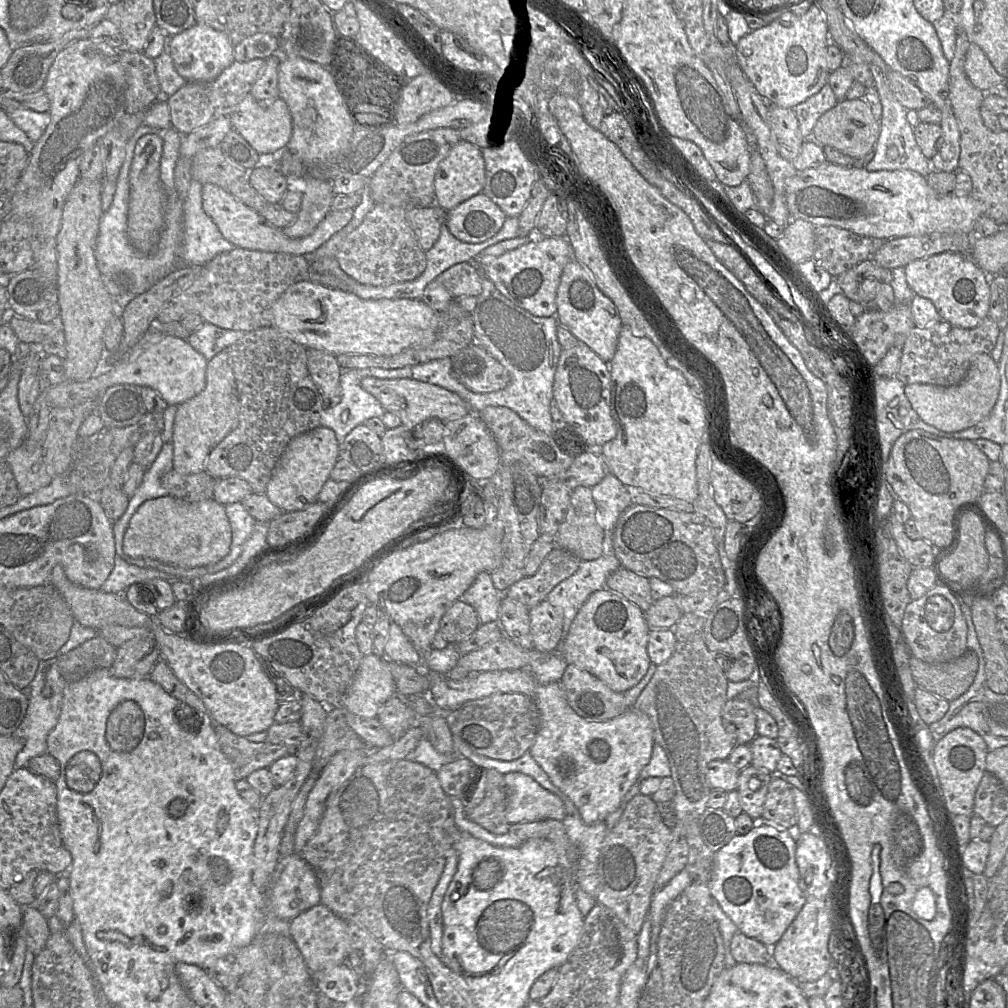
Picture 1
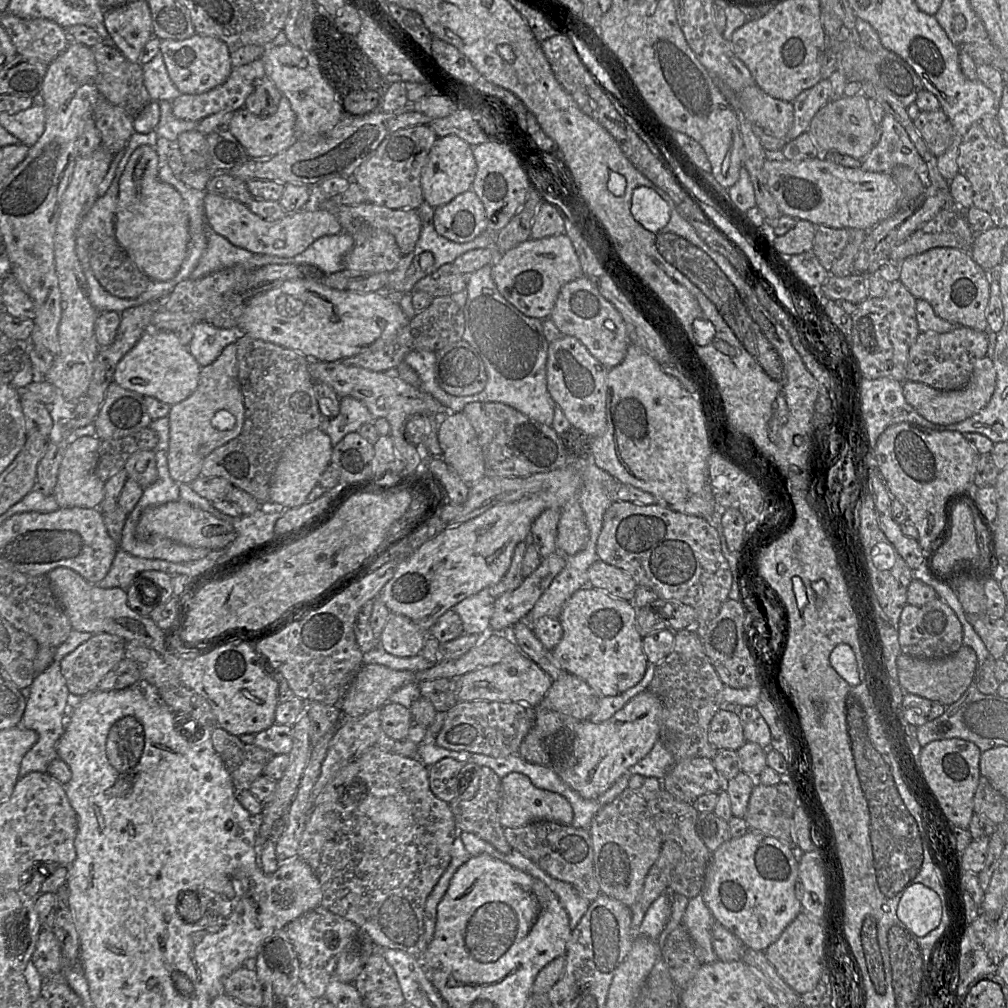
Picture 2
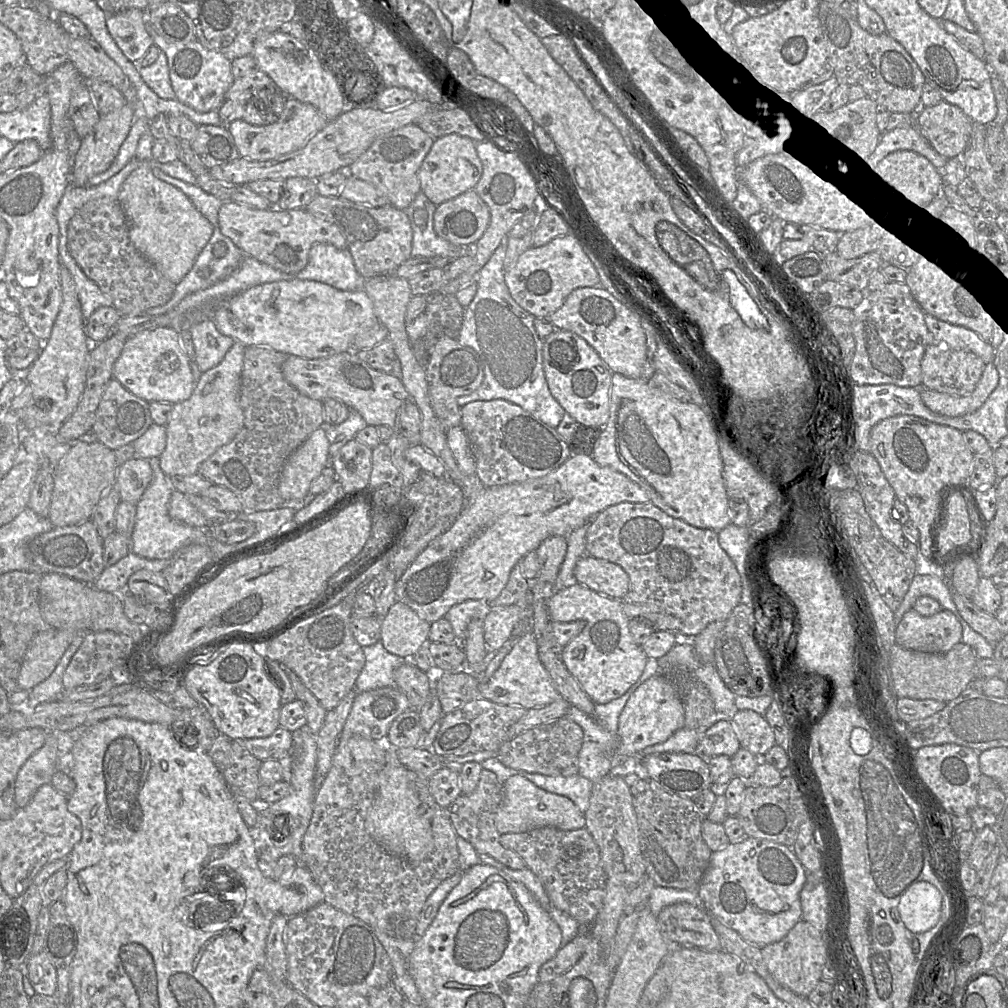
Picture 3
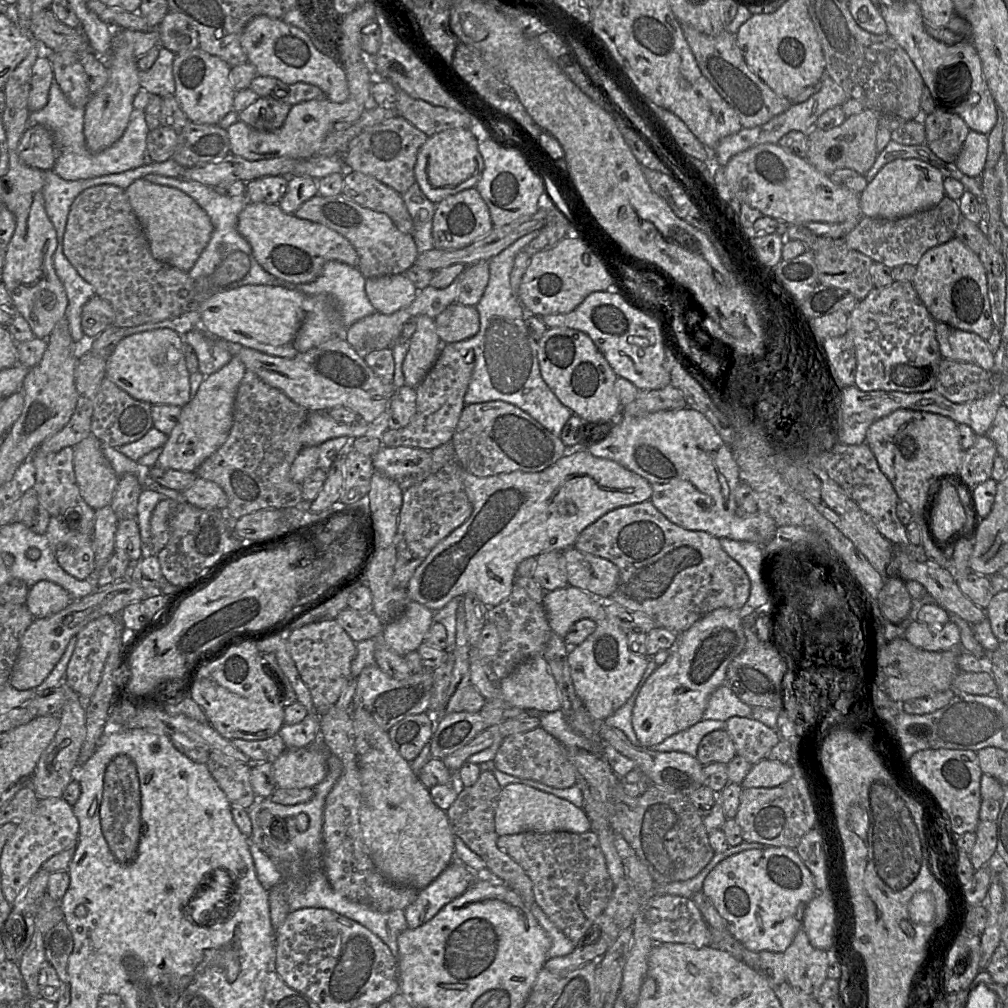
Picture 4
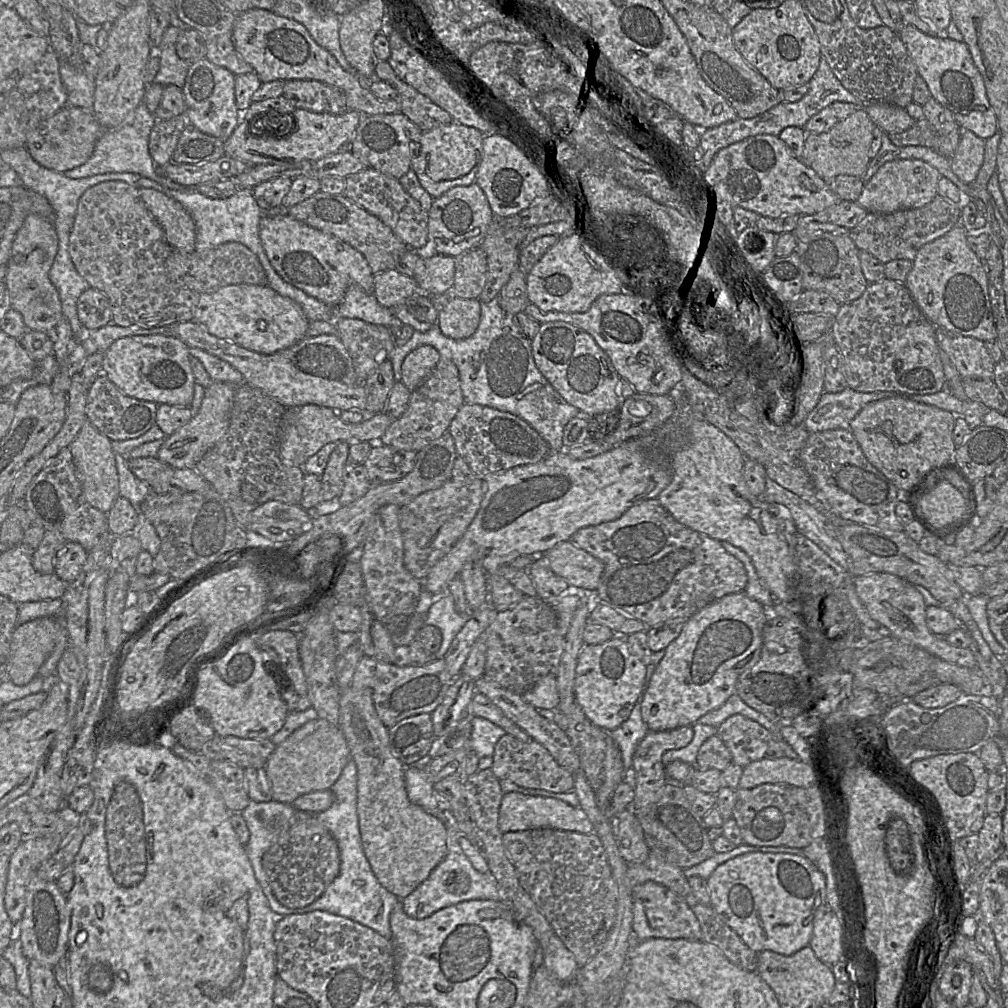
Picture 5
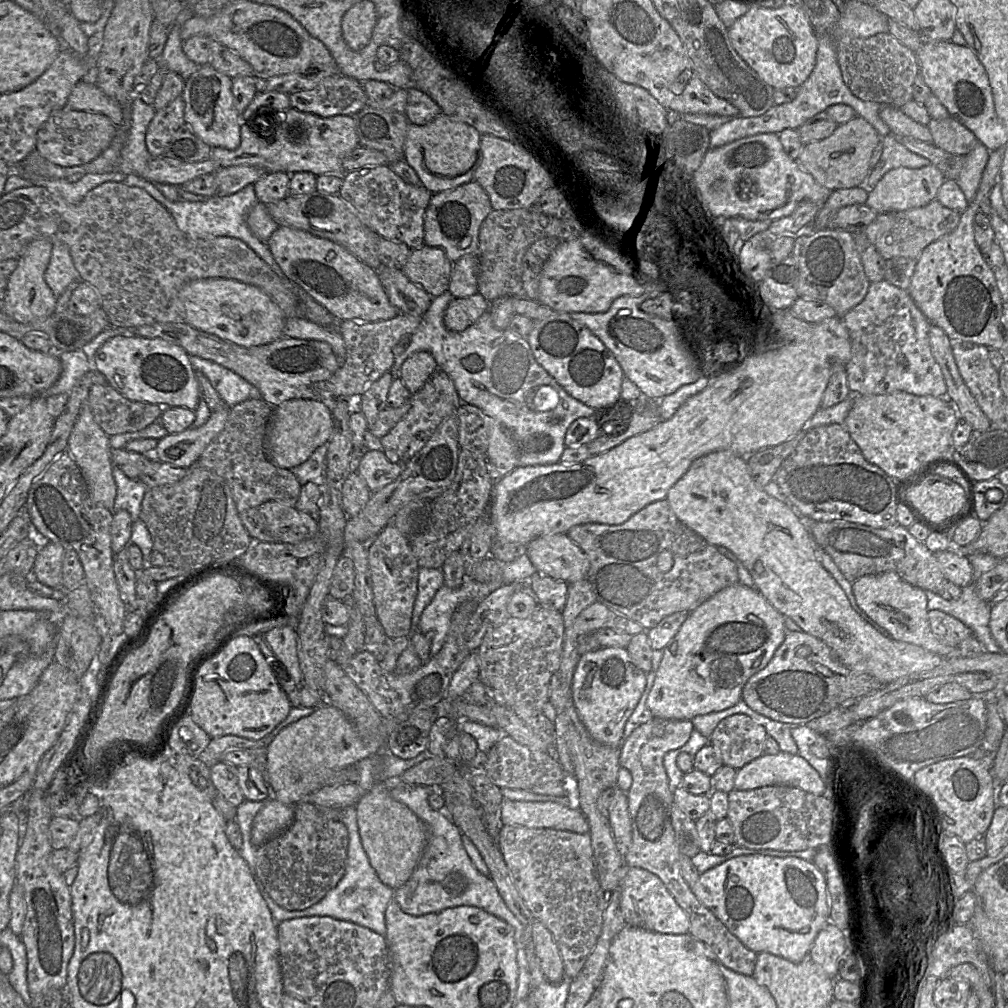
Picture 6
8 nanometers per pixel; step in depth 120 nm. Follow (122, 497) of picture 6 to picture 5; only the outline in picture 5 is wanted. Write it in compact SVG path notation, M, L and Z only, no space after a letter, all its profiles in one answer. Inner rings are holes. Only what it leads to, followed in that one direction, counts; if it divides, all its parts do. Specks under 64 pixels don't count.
M114 452L114 456L119 479L119 496L128 499L134 508L139 510L150 493L150 485L131 472L127 456L116 452Z

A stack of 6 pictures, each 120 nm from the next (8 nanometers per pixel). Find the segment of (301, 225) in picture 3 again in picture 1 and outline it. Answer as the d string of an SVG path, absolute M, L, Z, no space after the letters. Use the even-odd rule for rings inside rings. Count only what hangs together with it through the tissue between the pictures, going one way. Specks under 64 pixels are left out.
M206 183L202 185L201 193L203 210L216 224L223 237L235 247L248 250L293 255L311 254L328 241L331 236L343 229L350 222L354 213L352 208L331 211L310 235L293 239L286 236L282 229L270 225L259 213L245 205L224 188Z

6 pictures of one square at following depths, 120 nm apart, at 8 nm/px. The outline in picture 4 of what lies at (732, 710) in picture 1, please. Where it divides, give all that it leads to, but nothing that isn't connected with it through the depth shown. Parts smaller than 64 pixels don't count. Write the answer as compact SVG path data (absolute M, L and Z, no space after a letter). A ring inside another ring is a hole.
M718 729L705 735L701 740L697 759L708 765L713 762L728 764L736 755L735 744L726 729Z

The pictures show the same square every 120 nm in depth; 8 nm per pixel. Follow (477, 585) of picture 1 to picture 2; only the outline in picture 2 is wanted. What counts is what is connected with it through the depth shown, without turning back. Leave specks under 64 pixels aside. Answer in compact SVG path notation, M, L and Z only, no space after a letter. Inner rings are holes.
M484 588L475 595L465 598L452 609L459 615L465 635L487 635L492 632L490 619L496 599L490 593L491 588Z

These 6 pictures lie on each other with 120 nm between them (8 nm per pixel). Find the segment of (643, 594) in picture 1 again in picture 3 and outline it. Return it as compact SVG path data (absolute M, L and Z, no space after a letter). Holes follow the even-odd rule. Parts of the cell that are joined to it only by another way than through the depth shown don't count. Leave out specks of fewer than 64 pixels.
M590 555L577 562L574 577L577 583L615 600L623 600L630 589L630 578L619 565Z

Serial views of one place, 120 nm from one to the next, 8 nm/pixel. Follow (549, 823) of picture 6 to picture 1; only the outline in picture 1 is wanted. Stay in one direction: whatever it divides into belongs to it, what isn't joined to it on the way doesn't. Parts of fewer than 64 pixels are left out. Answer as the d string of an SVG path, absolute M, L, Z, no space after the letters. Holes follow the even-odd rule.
M519 772L504 774L507 804L505 816L510 824L545 819L563 821L566 817L560 797L544 789L533 778Z

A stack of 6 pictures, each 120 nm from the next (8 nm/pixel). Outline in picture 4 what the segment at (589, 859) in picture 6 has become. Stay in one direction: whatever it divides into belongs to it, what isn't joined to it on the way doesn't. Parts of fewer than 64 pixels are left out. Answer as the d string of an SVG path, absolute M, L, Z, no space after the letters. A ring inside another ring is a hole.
M592 830L584 833L525 831L499 836L497 845L523 868L532 882L535 900L539 907L576 946L593 922L604 912L615 889L596 833Z

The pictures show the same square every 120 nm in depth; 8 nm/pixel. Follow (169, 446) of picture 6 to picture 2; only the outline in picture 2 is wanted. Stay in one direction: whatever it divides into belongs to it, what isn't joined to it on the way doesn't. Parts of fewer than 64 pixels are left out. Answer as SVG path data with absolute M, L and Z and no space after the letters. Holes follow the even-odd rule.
M227 345L210 365L201 367L196 390L170 408L169 447L170 476L177 483L189 484L200 476L204 459L215 449L238 437L245 422L244 398L238 381L237 345Z

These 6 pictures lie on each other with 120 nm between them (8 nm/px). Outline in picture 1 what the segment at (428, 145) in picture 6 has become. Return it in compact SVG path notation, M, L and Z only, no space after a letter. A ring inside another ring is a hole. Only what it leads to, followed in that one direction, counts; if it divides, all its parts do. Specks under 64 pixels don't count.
M461 139L437 167L434 177L435 204L449 211L481 193L484 184L484 160L477 145Z

